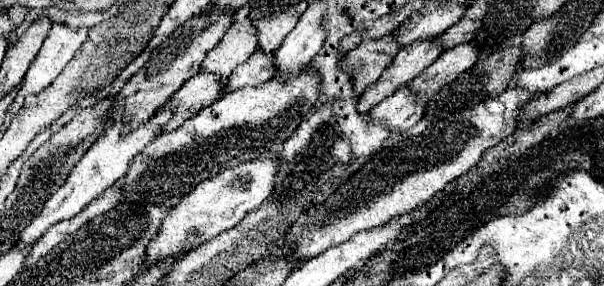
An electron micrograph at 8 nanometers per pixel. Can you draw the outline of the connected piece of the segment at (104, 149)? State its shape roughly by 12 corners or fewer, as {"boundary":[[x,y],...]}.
{"boundary":[[170,110],[122,136],[114,122],[74,166],[64,186],[20,234],[28,246],[56,222],[76,216],[128,164]]}

